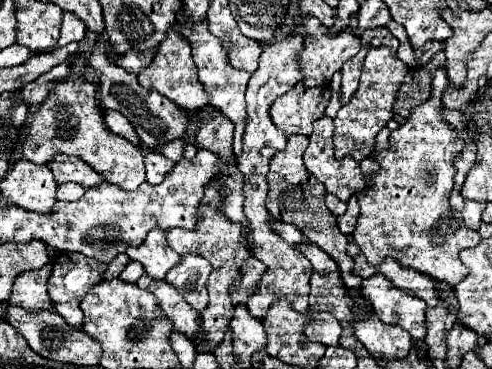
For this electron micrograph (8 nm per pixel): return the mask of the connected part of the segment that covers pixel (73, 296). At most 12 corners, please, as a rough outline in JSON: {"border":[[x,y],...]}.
{"border":[[58,251],[48,295],[58,315],[82,329],[80,299],[118,277],[128,255],[110,263]]}

